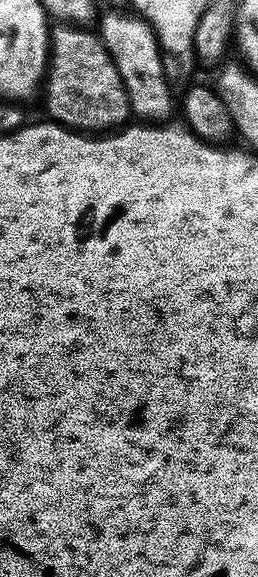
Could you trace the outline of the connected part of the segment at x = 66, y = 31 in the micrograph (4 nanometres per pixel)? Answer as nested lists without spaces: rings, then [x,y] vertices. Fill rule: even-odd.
[[[62,22],[57,27],[50,34],[48,71],[44,77],[46,112],[50,115],[47,117],[64,128],[87,134],[105,134],[123,127],[132,116],[128,94],[101,39],[82,26]]]

